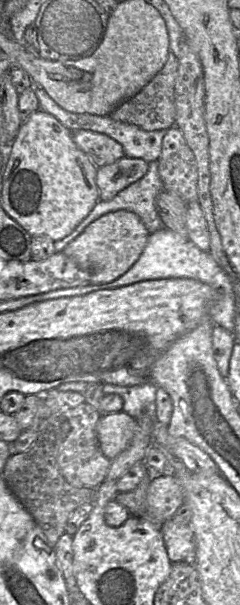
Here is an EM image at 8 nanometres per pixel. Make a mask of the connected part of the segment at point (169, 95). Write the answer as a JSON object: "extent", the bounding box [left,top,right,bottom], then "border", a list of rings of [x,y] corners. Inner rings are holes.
{"extent":[110,52,178,131],"border":[[[169,52],[162,69],[133,97],[123,101],[110,116],[119,122],[135,125],[145,131],[168,130],[175,126],[175,81],[178,59]]]}

